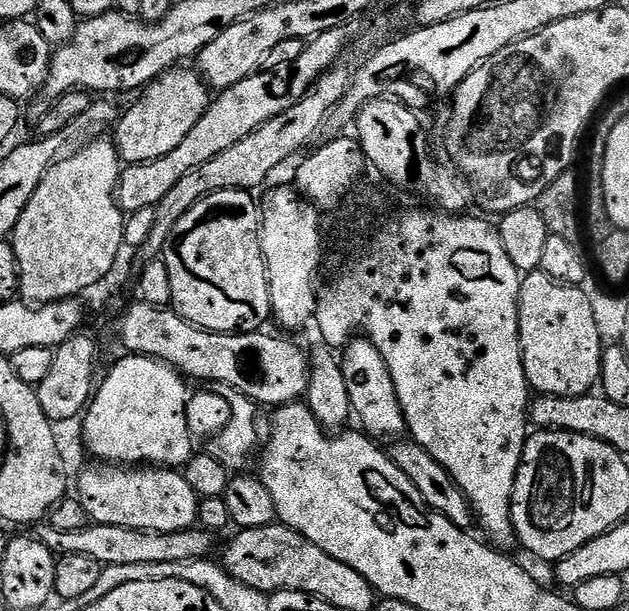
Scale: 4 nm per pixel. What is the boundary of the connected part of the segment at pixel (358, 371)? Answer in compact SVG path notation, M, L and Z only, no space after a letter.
M367 336L353 337L343 347L340 367L346 380L346 392L350 392L352 413L355 421L358 420L364 425L361 426L363 433L376 440L399 439L406 430L404 413L398 400L398 392L394 388L394 380L390 376L390 368L386 368L386 360L382 360L382 352L374 348L374 344Z

